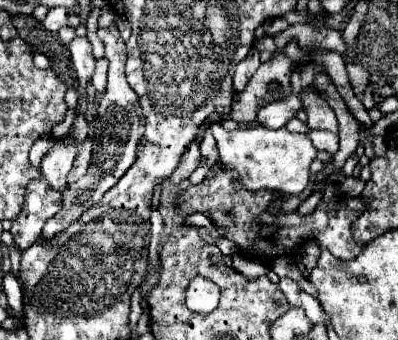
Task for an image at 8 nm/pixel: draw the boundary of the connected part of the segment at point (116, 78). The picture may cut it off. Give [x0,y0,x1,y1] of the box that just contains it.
[44,22,144,242]

